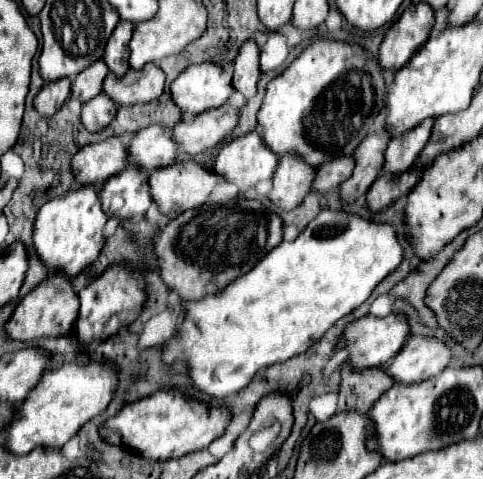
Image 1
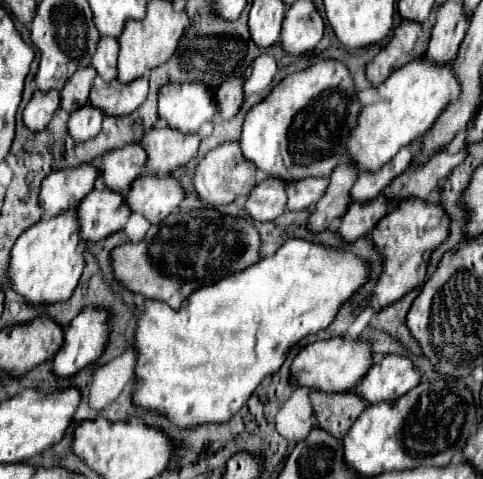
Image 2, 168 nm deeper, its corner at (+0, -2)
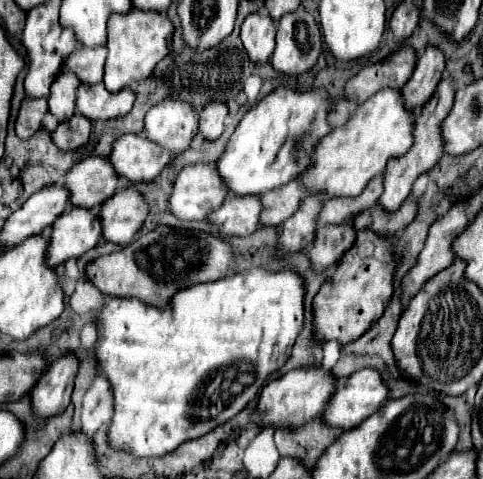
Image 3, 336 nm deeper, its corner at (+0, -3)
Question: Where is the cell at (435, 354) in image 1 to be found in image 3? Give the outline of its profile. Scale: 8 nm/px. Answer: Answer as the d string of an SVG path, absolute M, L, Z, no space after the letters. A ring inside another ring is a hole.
M366 367L366 369L352 373L348 379L344 379L344 383L340 381L336 393L332 395L328 407L322 413L322 419L332 427L352 429L356 425L360 425L360 421L364 421L366 417L376 413L376 409L380 409L388 399L390 399L390 387L382 379L382 373L374 367Z

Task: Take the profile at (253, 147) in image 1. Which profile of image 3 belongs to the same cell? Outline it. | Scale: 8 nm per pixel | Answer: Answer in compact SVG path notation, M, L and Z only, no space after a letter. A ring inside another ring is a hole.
M186 165L180 175L174 181L174 193L170 197L170 205L168 209L184 219L184 221L192 221L192 219L206 219L208 213L216 211L224 199L228 197L228 191L224 189L224 179L216 173L216 165Z

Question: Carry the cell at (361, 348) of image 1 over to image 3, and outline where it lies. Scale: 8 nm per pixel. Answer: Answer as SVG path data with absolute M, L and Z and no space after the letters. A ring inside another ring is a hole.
M322 365L292 369L280 379L264 385L252 419L262 427L298 427L322 413L324 405L328 405L328 397L332 397L332 389L336 389L336 375L330 369L324 369Z

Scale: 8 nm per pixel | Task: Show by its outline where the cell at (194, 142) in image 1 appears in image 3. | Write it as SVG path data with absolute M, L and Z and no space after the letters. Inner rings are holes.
M122 135L116 139L112 153L108 155L118 175L132 181L156 179L174 159L166 149L160 149L144 135Z

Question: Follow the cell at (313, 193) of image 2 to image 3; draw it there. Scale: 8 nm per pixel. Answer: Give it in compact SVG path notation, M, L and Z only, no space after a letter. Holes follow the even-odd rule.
M300 179L290 181L288 185L282 185L280 189L272 189L264 195L260 195L264 211L260 217L262 225L282 225L296 209L300 207L300 201L308 195L308 189L300 185Z

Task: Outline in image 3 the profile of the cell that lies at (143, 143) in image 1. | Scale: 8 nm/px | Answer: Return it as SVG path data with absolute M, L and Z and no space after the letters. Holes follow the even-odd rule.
M90 155L76 163L64 181L64 187L70 191L70 203L88 209L98 209L102 201L116 193L116 185L116 169L108 165L108 157L100 155Z

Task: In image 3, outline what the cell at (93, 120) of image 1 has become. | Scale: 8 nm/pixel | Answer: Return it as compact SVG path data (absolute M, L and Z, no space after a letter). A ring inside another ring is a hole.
M76 113L72 119L62 121L56 131L52 131L52 139L62 151L76 151L88 143L90 133L92 133L92 121Z

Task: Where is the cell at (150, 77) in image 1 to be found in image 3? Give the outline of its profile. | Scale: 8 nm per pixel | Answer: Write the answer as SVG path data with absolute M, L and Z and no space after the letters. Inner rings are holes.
M104 83L80 85L76 109L78 113L82 113L92 121L108 121L130 113L134 101L136 101L136 93L130 87L112 93L104 89Z

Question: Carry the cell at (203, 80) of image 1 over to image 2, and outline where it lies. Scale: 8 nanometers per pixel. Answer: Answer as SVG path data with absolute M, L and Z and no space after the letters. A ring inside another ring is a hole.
M166 84L158 94L158 118L166 120L170 128L176 128L186 134L198 134L200 126L216 116L216 102L212 100L212 92L204 88L204 84Z

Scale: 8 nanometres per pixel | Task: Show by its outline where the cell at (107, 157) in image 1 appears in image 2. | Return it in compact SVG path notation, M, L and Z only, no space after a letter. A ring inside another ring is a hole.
M82 164L76 168L62 168L42 180L38 202L44 218L58 216L66 210L76 208L80 200L92 192L96 182L96 166Z

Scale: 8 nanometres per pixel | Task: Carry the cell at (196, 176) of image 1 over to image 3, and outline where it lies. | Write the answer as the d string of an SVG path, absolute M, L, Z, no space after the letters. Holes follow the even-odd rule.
M134 187L116 191L108 201L102 203L100 211L104 239L118 245L132 243L148 213L150 205L140 191Z

